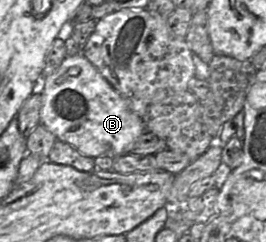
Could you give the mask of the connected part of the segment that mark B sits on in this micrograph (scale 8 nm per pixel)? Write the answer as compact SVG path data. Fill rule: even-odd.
M67 55L60 67L52 75L44 78L41 97L40 125L53 133L57 140L72 145L85 156L92 158L111 157L113 159L129 154L132 144L146 132L143 118L132 111L126 99L84 56Z

